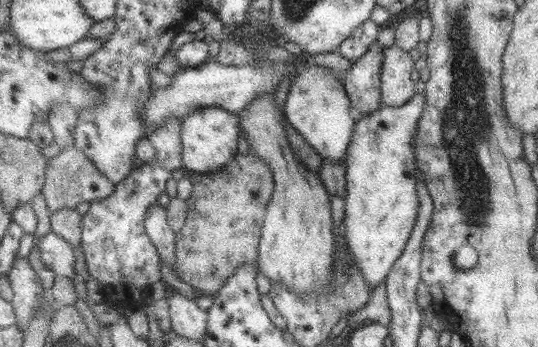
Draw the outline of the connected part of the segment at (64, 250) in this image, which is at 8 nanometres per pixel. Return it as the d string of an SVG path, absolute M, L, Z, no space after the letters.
M53 230L40 239L38 243L42 262L56 275L75 276L75 248L65 238Z

